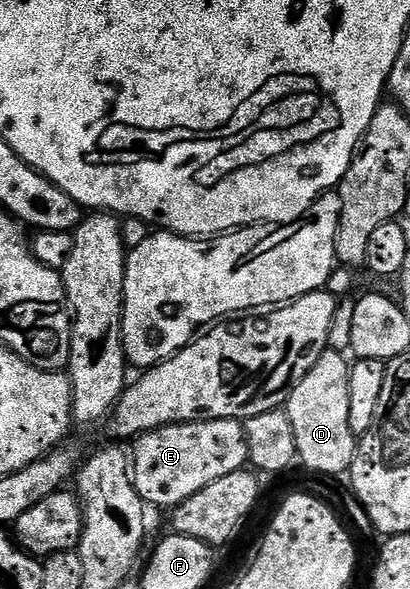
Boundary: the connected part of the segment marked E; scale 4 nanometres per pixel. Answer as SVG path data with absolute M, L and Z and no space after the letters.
M204 419L201 423L173 423L137 436L135 443L138 444L132 447L134 487L151 508L173 509L180 506L184 501L188 501L188 497L192 497L192 493L200 493L204 485L220 481L220 477L228 477L228 473L243 470L250 458L246 428L237 419Z

